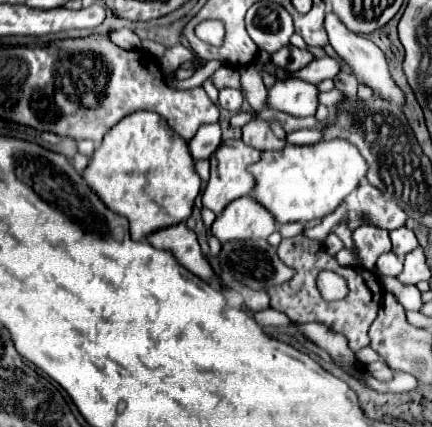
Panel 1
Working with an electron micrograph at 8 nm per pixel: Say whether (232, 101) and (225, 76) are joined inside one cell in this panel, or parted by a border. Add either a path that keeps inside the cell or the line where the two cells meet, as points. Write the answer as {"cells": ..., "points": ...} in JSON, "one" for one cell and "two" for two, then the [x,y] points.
{"cells":"two","points":[[220,90],[225,88],[232,88],[238,89],[238,91],[242,91]]}

